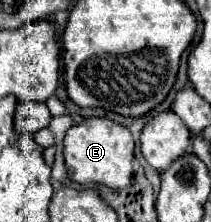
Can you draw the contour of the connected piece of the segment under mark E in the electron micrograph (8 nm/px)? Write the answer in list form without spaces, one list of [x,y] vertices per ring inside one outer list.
[[[92,116],[72,126],[64,138],[64,158],[66,158],[68,176],[74,182],[104,184],[112,190],[122,190],[132,184],[134,140],[126,126],[116,124],[110,118]]]

